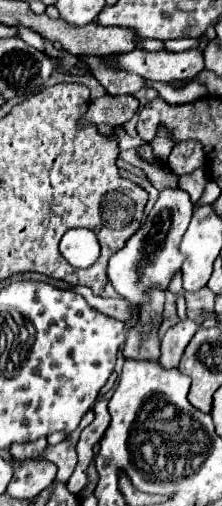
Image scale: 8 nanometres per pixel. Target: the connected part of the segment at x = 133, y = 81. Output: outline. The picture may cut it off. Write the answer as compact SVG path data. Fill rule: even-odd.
M83 56L91 70L93 70L93 76L105 86L105 90L109 94L135 94L137 90L145 88L147 86L147 80L137 76L137 74L129 74L129 72L123 72L123 70L115 70L115 68L109 68L107 64L103 64L101 56Z

